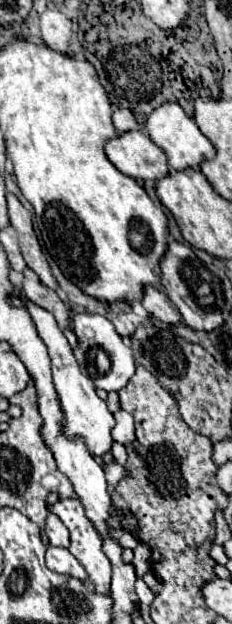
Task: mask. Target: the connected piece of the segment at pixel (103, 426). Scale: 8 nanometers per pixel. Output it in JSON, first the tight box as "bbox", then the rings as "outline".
{"bbox":[27,298,115,456],"outline":[[[27,298],[27,312],[31,314],[31,320],[35,322],[35,328],[39,330],[39,338],[43,338],[47,350],[49,350],[49,358],[51,358],[51,372],[53,372],[53,386],[55,392],[59,394],[59,406],[63,406],[63,418],[67,418],[67,422],[63,422],[63,434],[67,434],[67,438],[83,438],[83,442],[87,442],[87,448],[91,450],[91,454],[101,456],[105,452],[109,452],[111,448],[111,428],[115,426],[115,420],[111,416],[111,412],[105,406],[105,400],[101,400],[95,392],[93,382],[81,374],[79,364],[71,352],[71,346],[65,338],[65,334],[61,332],[61,328],[57,326],[55,316],[37,306],[35,302],[31,302]]]}

